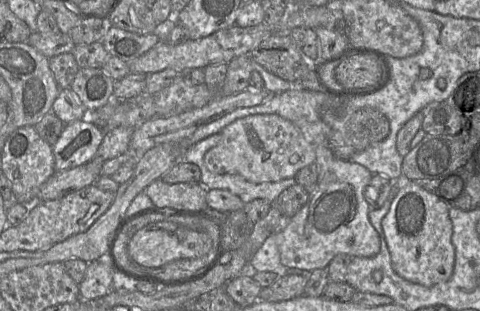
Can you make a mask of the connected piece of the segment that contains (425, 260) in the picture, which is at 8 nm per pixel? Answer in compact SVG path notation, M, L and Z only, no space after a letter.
M404 181L392 198L389 211L382 220L382 229L393 270L405 280L426 287L447 281L455 261L450 205L413 181Z

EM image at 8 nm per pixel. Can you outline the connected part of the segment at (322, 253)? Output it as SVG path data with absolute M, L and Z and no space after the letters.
M328 143L315 147L318 181L309 191L306 204L293 217L284 220L277 231L277 243L283 269L300 269L311 272L327 269L338 254L351 257L373 257L380 250L380 237L369 220L370 208L364 190L372 173L350 160L337 158Z

